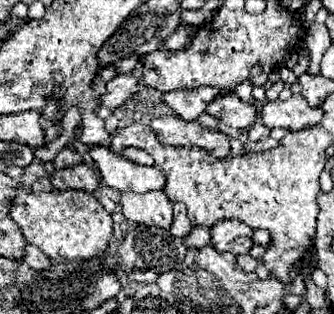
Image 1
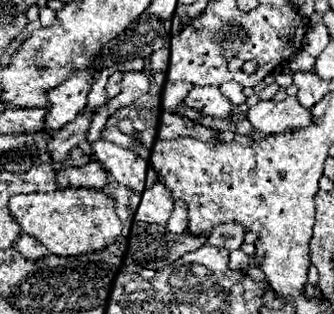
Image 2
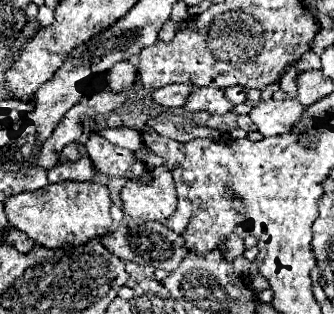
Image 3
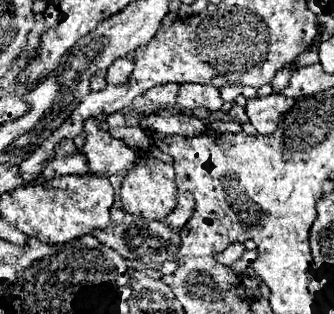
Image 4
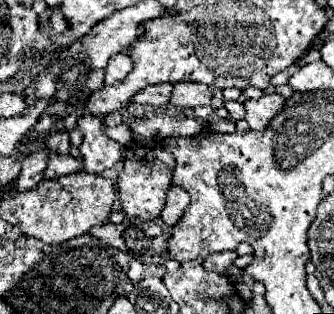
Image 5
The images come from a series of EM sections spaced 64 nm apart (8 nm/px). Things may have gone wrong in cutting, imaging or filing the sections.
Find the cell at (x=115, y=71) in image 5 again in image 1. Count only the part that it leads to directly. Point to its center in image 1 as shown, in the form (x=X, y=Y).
(x=123, y=86)

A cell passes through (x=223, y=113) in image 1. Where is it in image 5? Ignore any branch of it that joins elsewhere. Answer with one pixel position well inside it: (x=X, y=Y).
(x=188, y=95)

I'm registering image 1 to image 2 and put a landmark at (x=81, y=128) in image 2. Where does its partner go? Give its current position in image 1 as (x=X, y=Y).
(x=68, y=127)

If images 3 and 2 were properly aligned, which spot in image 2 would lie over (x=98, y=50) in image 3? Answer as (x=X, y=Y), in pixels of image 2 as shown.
(x=106, y=53)

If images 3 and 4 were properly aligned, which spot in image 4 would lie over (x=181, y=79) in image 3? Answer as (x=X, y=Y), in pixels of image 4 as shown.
(x=180, y=79)

